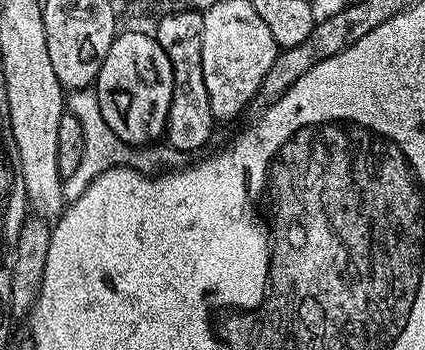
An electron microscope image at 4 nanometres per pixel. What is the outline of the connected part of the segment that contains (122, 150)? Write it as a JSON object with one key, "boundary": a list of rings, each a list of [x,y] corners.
{"boundary":[[[82,87],[80,91],[72,92],[67,99],[67,111],[68,114],[74,115],[79,121],[79,125],[83,125],[83,157],[79,161],[79,169],[75,169],[75,173],[64,176],[63,197],[66,204],[73,203],[85,192],[87,185],[91,185],[91,181],[95,181],[95,177],[99,177],[99,173],[112,167],[128,164],[128,166],[142,171],[144,175],[160,175],[186,166],[186,152],[174,147],[146,145],[131,150],[128,143],[119,141],[119,137],[115,137],[115,133],[111,133],[111,125],[107,125],[107,121],[103,121],[103,113],[99,109],[99,97],[93,87]]]}

